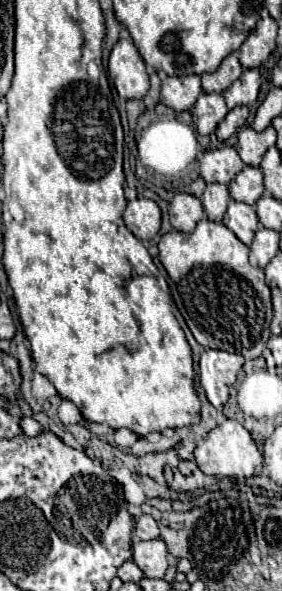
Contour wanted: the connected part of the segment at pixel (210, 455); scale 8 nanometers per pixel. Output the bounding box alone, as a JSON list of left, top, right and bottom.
[195,419,263,481]

